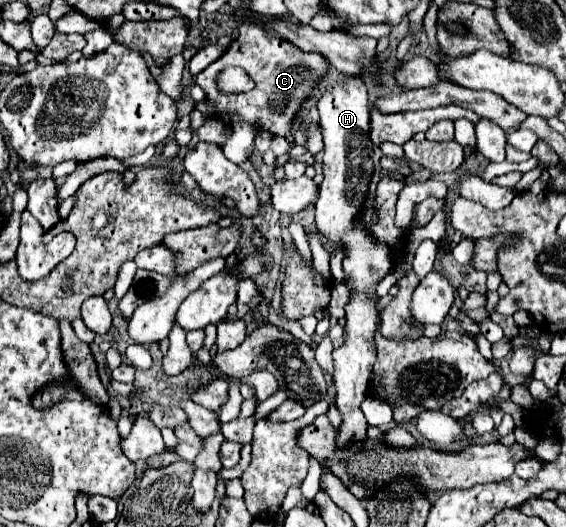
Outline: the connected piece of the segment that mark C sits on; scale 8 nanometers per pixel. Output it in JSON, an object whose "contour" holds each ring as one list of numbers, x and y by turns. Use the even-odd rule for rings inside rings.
{"contour":[[248,22,240,26,240,36,230,44,226,54,212,62,208,68,204,68,194,82,208,92,208,100,216,104,216,108,222,112,222,120,228,122,230,112,238,112,242,120,248,120,256,124,262,130,272,132,274,136,284,136,290,132,292,118,296,116,302,100,308,98,312,92,312,86,320,76,326,72,326,62,320,58,320,54,304,54,300,48,290,44,284,38,278,38,276,34],[226,66,240,66,246,70,246,74,256,82,256,88,252,92,238,92,238,94,224,94,218,90,218,74]]}

